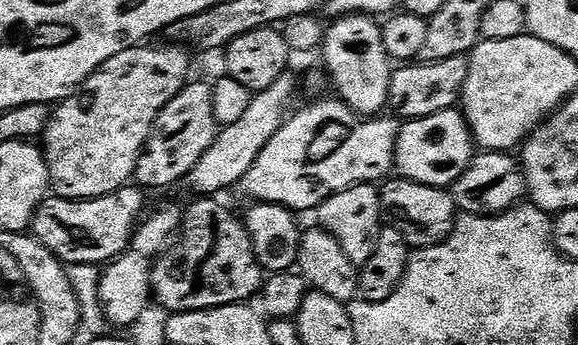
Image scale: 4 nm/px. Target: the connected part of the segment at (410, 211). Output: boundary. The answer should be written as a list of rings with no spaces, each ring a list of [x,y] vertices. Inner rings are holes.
[[[395,176],[382,183],[379,195],[386,225],[401,232],[412,248],[435,246],[451,235],[457,221],[457,211],[450,189],[417,184]]]

